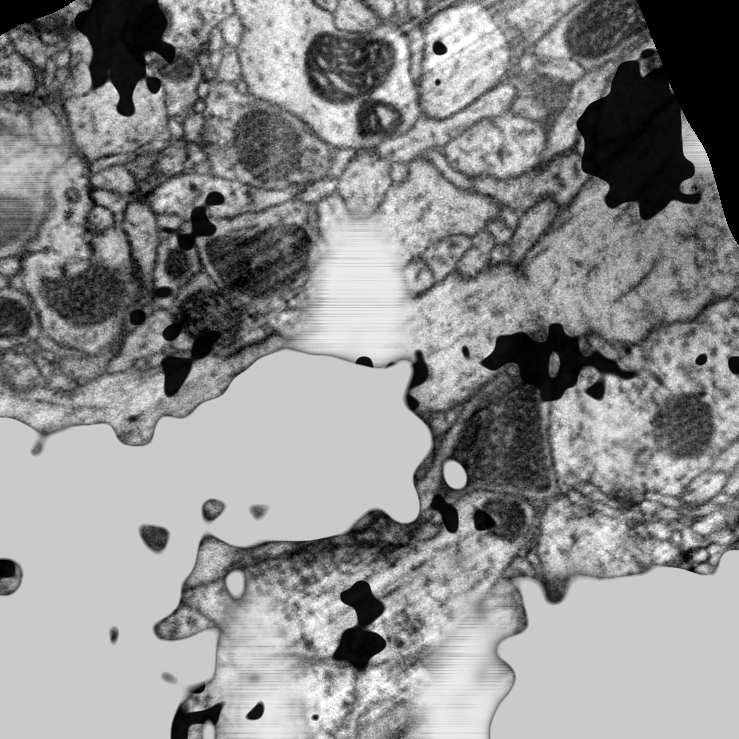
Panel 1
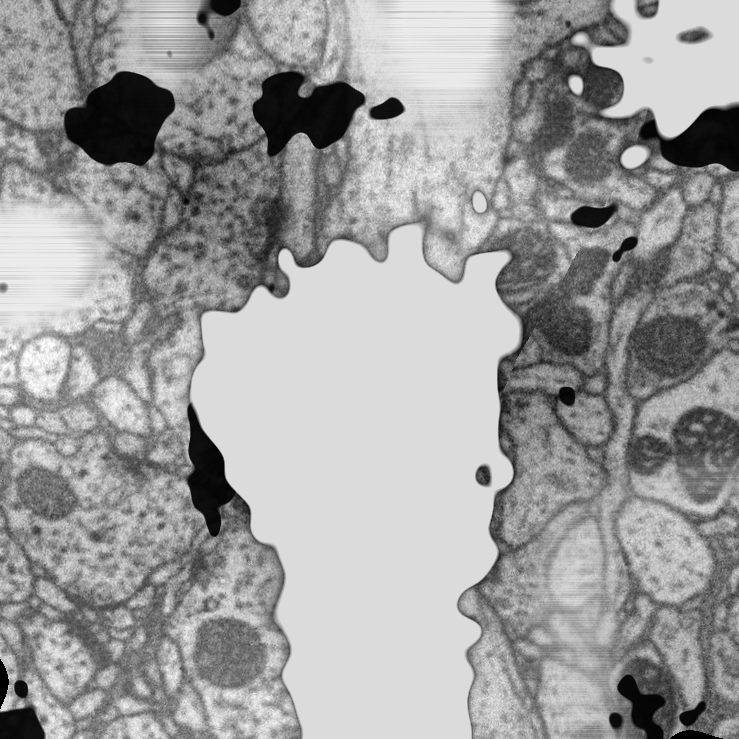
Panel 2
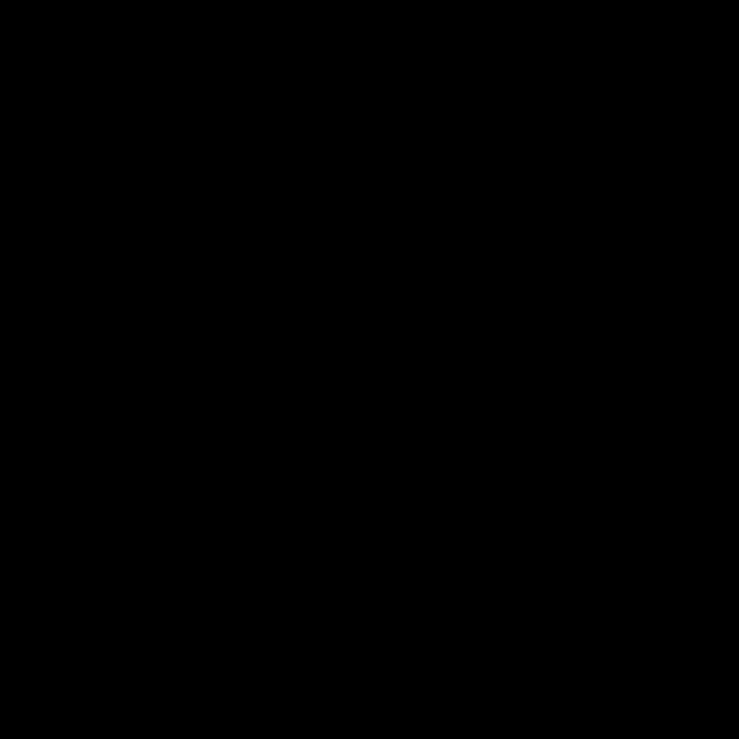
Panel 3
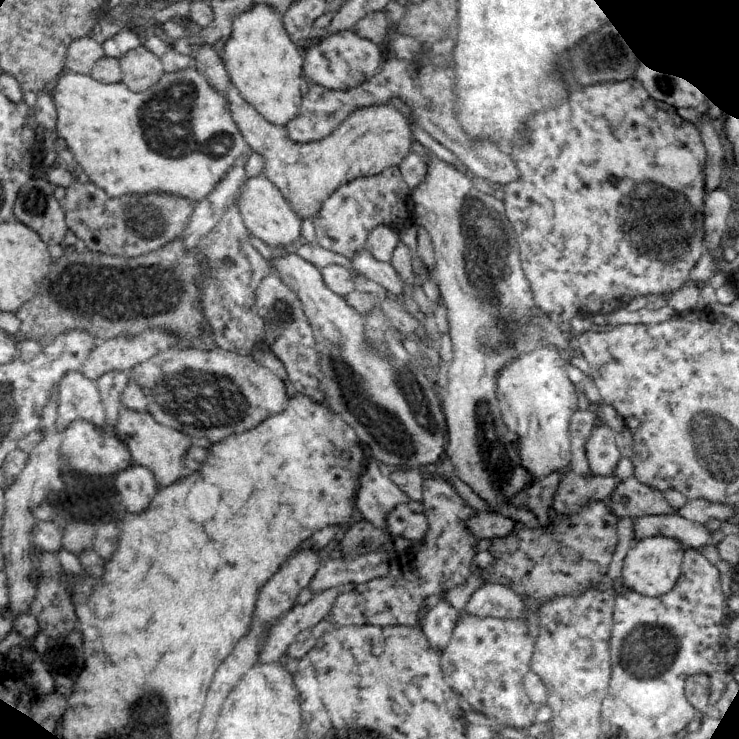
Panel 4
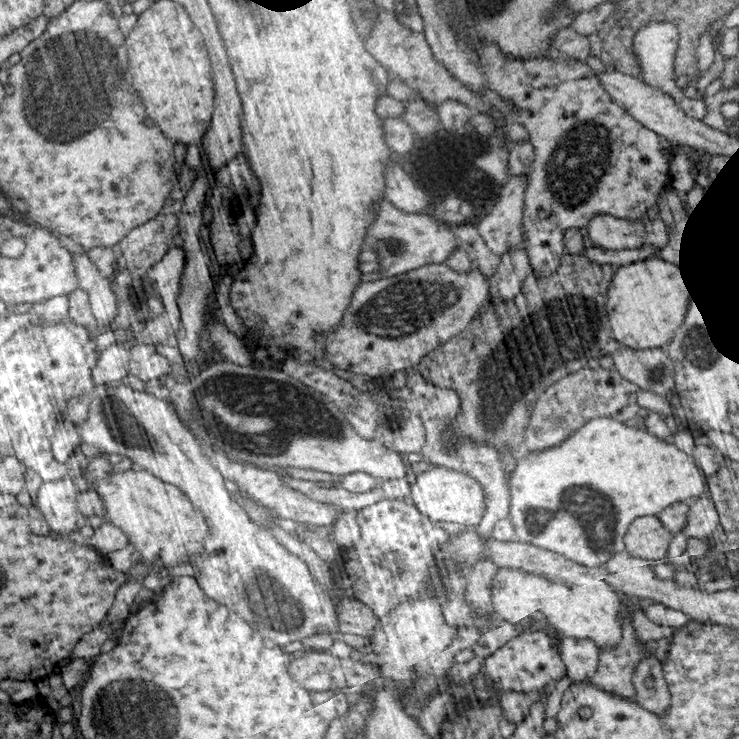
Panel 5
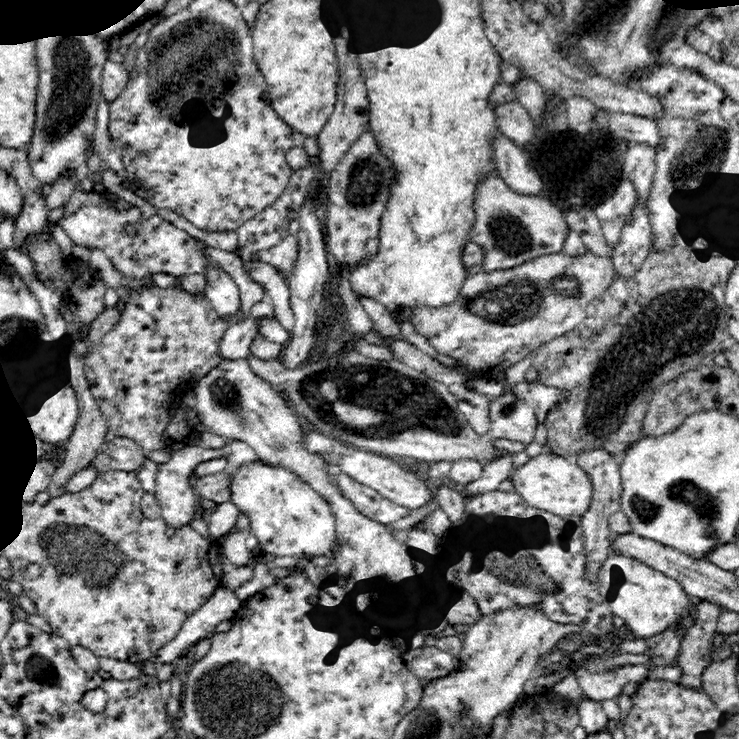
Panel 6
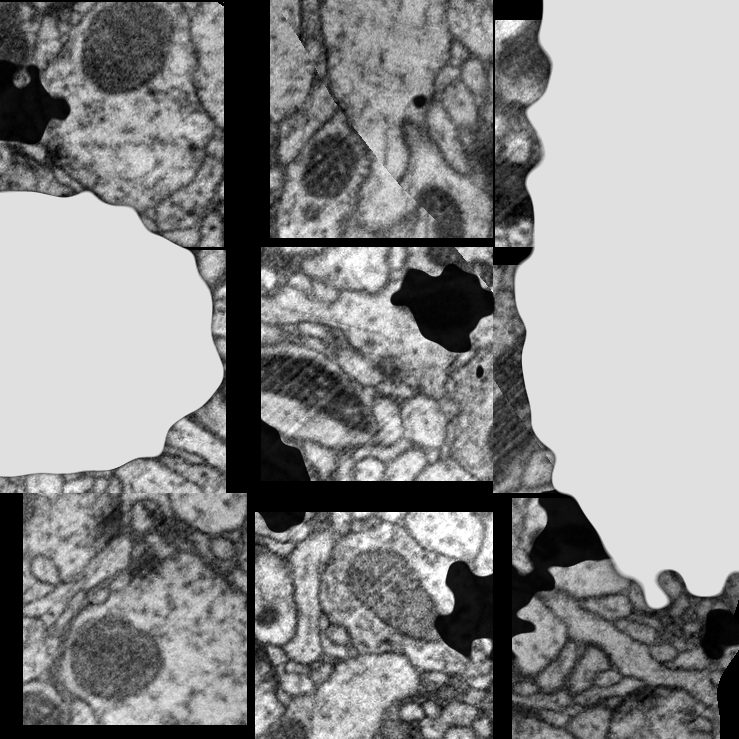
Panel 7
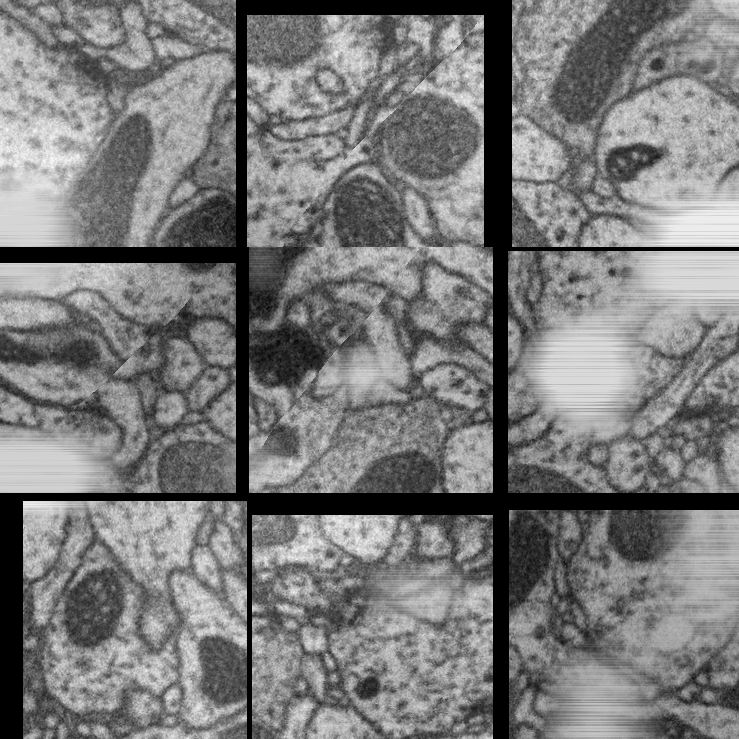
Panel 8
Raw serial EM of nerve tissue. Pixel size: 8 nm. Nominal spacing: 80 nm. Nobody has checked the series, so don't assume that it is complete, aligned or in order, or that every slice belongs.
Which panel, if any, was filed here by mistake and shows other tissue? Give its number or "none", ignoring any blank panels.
none

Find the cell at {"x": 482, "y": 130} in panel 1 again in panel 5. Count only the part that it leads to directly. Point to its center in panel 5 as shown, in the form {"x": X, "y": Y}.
{"x": 529, "y": 662}

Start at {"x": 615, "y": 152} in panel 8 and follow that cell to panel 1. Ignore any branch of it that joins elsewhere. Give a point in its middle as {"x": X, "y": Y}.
{"x": 289, "y": 44}

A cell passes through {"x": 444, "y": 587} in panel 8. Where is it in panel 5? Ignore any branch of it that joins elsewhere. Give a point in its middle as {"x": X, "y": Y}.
{"x": 651, "y": 691}

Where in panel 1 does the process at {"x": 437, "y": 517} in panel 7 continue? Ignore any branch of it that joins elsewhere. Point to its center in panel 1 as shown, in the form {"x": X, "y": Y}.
{"x": 367, "y": 177}

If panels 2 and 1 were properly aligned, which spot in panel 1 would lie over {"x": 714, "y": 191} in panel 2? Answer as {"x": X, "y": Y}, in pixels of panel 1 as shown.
{"x": 105, "y": 165}

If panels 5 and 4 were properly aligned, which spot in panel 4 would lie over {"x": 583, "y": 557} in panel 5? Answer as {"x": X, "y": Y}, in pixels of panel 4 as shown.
{"x": 202, "y": 95}

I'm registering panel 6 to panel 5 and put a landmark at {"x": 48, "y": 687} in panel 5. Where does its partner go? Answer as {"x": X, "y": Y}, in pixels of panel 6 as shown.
{"x": 156, "y": 669}

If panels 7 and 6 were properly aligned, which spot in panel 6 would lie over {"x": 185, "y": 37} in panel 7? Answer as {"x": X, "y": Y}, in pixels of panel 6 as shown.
{"x": 250, "y": 53}

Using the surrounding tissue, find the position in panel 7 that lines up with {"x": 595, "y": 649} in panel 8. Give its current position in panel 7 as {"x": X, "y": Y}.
{"x": 55, "y": 168}

